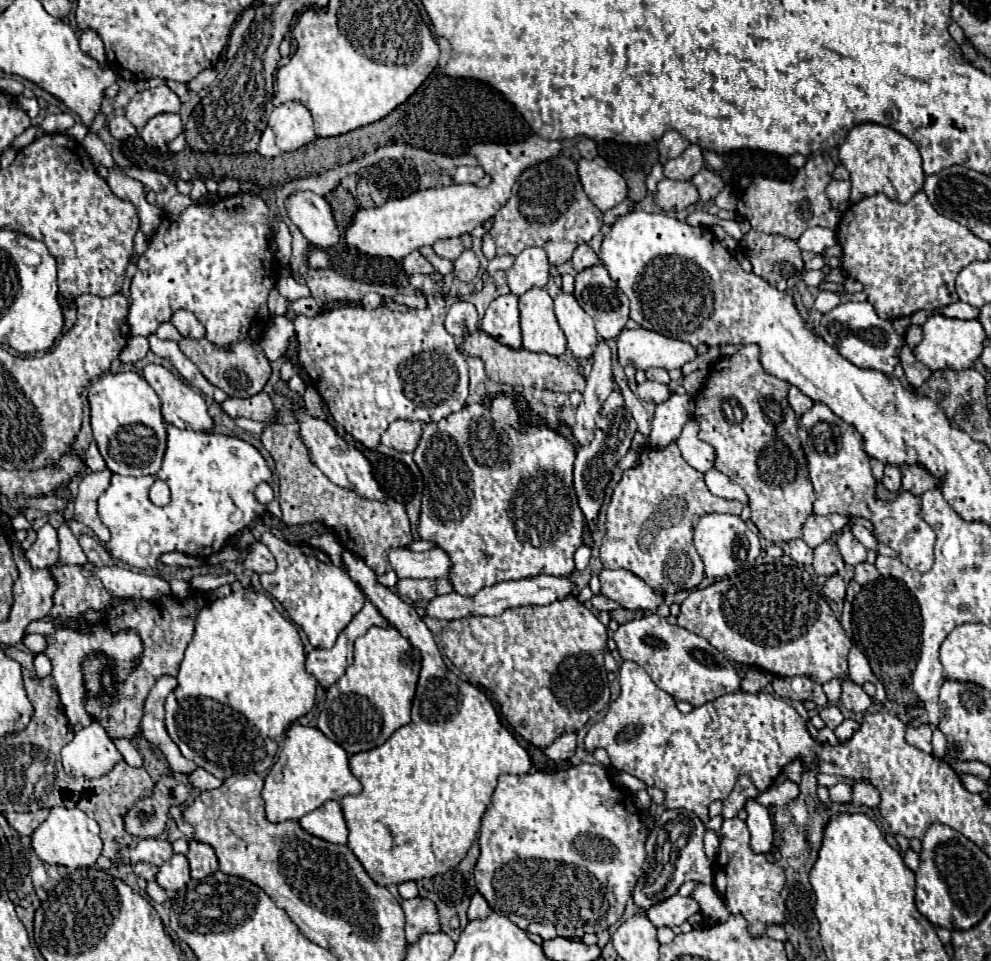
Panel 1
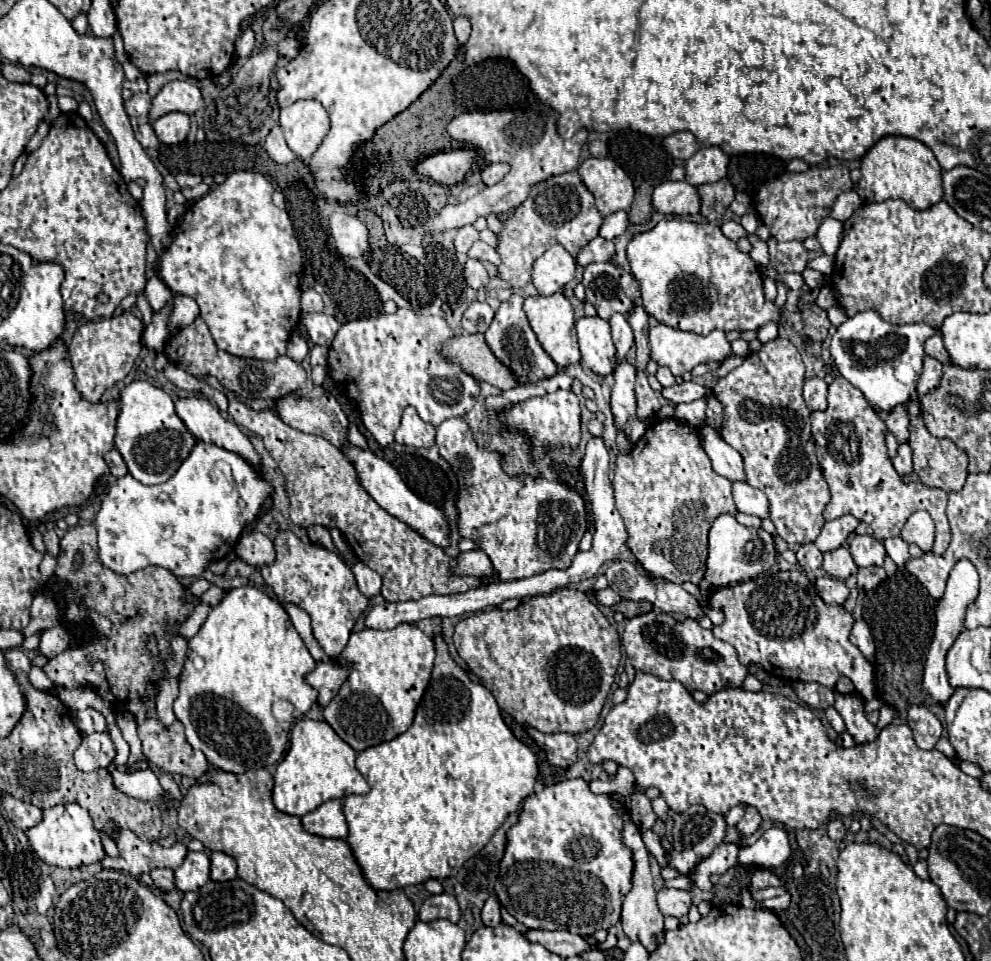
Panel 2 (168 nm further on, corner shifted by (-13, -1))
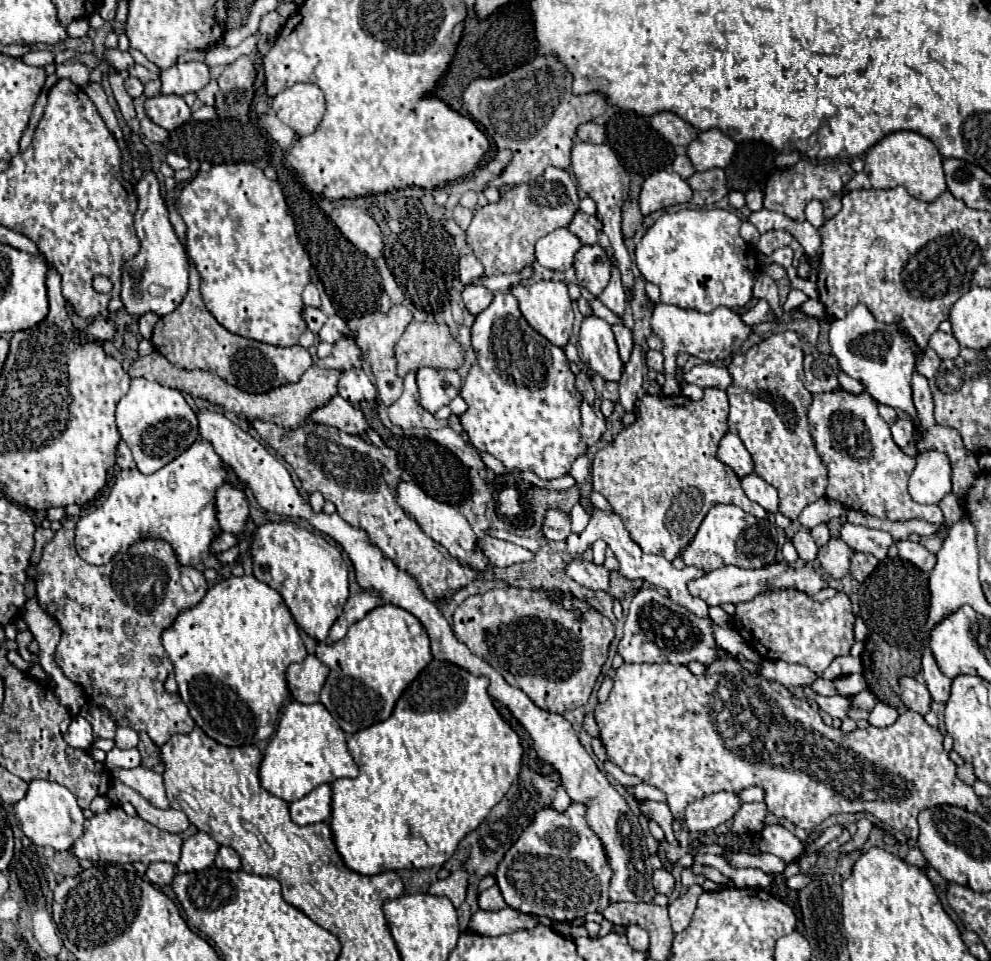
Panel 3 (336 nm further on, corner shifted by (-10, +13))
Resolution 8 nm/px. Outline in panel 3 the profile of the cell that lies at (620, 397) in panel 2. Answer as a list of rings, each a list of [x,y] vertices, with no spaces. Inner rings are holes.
[[[615,324],[611,330],[613,330],[613,334],[615,334],[621,360],[627,362],[631,350],[633,350],[633,332],[631,332],[627,326],[623,326],[623,324]]]

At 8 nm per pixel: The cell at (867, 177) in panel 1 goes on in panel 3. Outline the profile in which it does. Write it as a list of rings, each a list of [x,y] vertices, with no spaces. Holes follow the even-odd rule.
[[[893,132],[879,140],[865,156],[863,172],[855,174],[845,186],[843,192],[855,188],[895,188],[905,186],[907,192],[923,202],[935,202],[945,190],[945,174],[943,174],[943,156],[935,148],[935,144],[917,134],[917,132]]]

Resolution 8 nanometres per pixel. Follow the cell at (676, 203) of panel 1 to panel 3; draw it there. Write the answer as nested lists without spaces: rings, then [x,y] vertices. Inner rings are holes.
[[[655,172],[651,174],[643,186],[641,186],[641,194],[639,194],[639,208],[641,214],[653,214],[657,210],[675,206],[675,204],[683,204],[691,200],[691,188],[689,184],[677,176],[677,172]]]

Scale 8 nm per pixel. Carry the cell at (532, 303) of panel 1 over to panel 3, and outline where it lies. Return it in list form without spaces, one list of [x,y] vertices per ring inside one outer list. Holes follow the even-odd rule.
[[[541,280],[541,282],[535,282],[535,284],[527,284],[527,286],[513,286],[511,294],[517,298],[523,318],[541,336],[545,336],[549,342],[553,342],[555,346],[561,346],[561,348],[569,342],[571,328],[573,328],[573,308],[571,308],[571,298],[567,294],[565,282]]]

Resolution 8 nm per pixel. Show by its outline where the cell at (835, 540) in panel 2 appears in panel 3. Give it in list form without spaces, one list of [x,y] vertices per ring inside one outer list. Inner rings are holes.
[[[819,524],[819,526],[811,528],[811,536],[815,538],[815,544],[817,544],[817,546],[825,546],[825,544],[829,542],[829,538],[831,538],[827,524]]]

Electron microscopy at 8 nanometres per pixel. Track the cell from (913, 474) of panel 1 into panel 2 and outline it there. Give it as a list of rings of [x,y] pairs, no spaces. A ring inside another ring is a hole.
[[[910,400],[910,414],[912,414],[912,458],[914,458],[914,472],[920,476],[920,482],[932,488],[940,488],[944,492],[950,490],[960,490],[966,482],[968,476],[968,458],[962,450],[956,448],[954,442],[948,442],[946,438],[934,438],[928,434],[924,420],[922,420],[922,412],[920,412],[920,402],[918,400]]]

